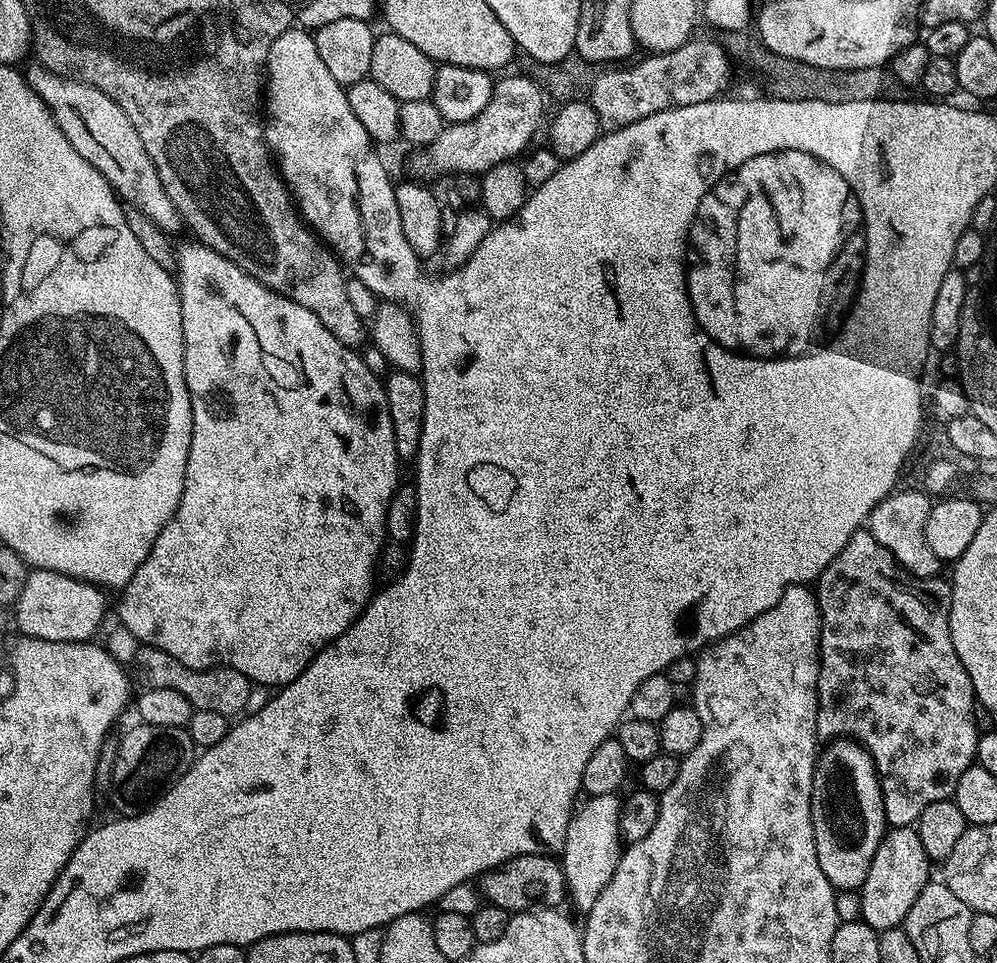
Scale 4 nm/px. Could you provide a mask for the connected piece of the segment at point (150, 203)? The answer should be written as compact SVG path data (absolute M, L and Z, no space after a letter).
M35 67L27 70L27 82L52 111L52 117L58 122L62 134L66 134L70 146L103 174L125 205L132 205L146 214L164 233L175 234L182 228L178 210L174 202L170 202L170 194L166 194L166 186L162 186L162 178L158 178L150 154L146 154L146 146L142 146L142 138L138 138L138 130L134 130L130 118L126 118L122 106L102 94L102 90L81 80L69 80L49 68Z

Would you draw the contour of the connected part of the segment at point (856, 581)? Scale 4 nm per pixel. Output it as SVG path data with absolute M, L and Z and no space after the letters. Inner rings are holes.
M861 530L852 535L850 542L846 542L846 546L842 546L834 562L826 566L826 570L814 584L816 601L820 603L820 673L816 687L818 705L816 735L823 739L825 736L825 741L828 742L837 738L854 740L868 751L876 767L876 775L880 777L884 818L893 828L915 825L916 819L922 814L922 810L926 810L926 806L930 806L930 802L955 797L958 778L962 778L962 774L966 774L968 767L975 761L976 747L980 737L978 727L976 728L976 712L978 713L976 692L966 674L966 666L962 666L954 650L954 642L950 638L947 611L936 605L935 598L926 589L919 588L916 584L907 584L903 578L905 579L902 569L890 554L890 550L886 550L886 546L879 544L867 530Z

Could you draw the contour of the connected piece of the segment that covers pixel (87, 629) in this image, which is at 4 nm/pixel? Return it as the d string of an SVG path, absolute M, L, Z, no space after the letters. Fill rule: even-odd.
M41 568L29 571L21 594L14 601L16 624L25 636L50 642L88 642L100 628L108 608L105 589Z

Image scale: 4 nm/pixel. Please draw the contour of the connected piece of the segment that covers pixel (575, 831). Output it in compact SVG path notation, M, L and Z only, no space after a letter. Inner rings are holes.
M617 793L589 797L573 813L565 828L564 842L560 852L561 868L567 895L575 906L586 914L593 908L598 895L610 882L622 855L620 838L620 805Z

